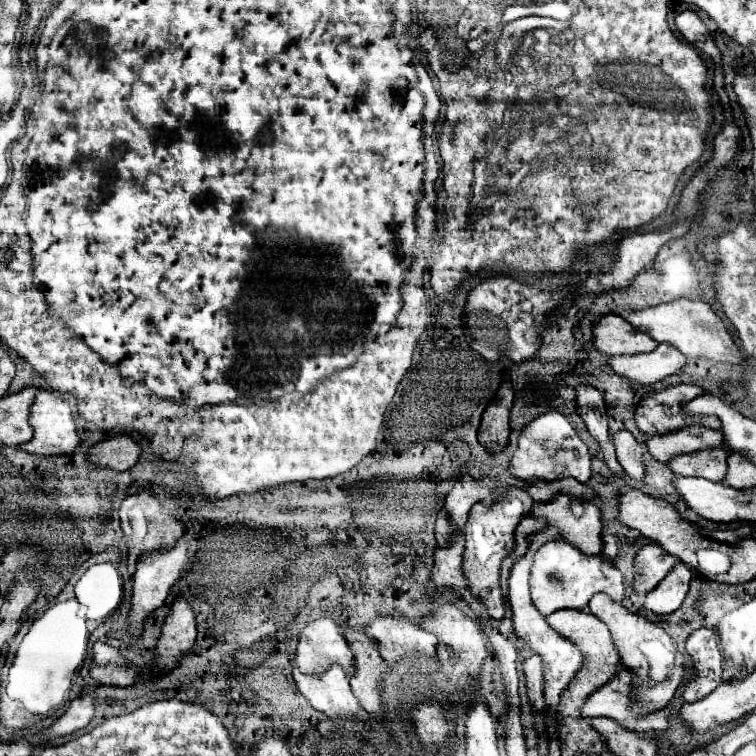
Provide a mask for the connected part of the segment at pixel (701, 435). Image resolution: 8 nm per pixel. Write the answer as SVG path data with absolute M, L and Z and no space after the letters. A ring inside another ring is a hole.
M703 426L683 428L663 436L647 436L647 450L651 452L653 458L661 462L669 462L669 458L675 458L677 454L689 454L707 448L723 448L725 452L729 452L727 446L721 442L719 430Z

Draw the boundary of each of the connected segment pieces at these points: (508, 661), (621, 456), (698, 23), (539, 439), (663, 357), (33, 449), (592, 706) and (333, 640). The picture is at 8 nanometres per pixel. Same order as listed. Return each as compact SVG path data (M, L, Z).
M495 630L495 652L503 664L503 678L505 678L505 690L513 696L517 696L517 672L515 672L515 660L517 660L517 646L513 646L513 642L505 636L501 636Z
M625 432L623 436L615 436L615 446L617 446L617 460L625 468L627 476L641 482L645 478L641 444L633 438L631 432Z
M685 10L675 18L675 26L677 30L683 34L683 38L687 42L691 42L693 46L697 46L699 50L703 50L707 56L715 58L715 62L721 62L721 52L715 46L707 26L703 24L703 20L693 12L693 10Z
M549 410L541 416L537 416L523 432L519 438L519 448L515 450L513 458L511 458L511 468L509 472L515 478L521 480L559 480L559 478L567 478L573 476L579 482L587 482L591 478L591 456L587 446L581 442L581 438L577 436L575 428L569 424L569 420L557 412L557 410Z
M665 342L665 344L659 344L657 350L649 354L611 356L609 364L615 370L615 374L621 374L629 380L651 386L679 372L687 364L687 358L675 346L669 346Z
M47 390L37 392L37 398L33 400L29 414L29 426L33 426L33 438L27 444L17 446L29 454L39 454L39 456L73 454L73 450L79 446L79 434L75 430L75 420L69 402L57 392L47 392Z
M617 670L617 678L611 678L605 686L601 686L601 690L595 690L587 698L585 706L581 706L581 716L613 718L619 726L635 730L635 734L647 734L647 726L643 726L643 716L635 716L629 708L629 698L633 692L631 680L633 676L629 674L629 670Z
M329 616L309 622L299 636L295 656L299 670L309 676L321 676L329 666L341 666L349 676L353 676L353 652L343 638L341 628Z

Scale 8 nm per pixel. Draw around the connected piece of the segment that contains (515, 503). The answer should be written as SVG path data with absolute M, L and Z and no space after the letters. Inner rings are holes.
M507 488L505 494L501 494L501 498L493 506L487 508L483 504L475 504L469 512L465 524L465 578L469 578L469 588L473 590L473 596L481 598L481 602L489 610L489 618L493 620L501 620L505 616L505 602L499 586L501 564L515 546L513 530L517 528L517 522L521 522L521 518L525 518L531 508L533 500L525 490Z

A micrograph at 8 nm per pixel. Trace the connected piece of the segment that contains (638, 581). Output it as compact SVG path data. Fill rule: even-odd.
M647 544L637 552L637 566L641 566L641 574L633 576L633 592L635 594L649 594L677 564L669 552L665 552L659 544Z

